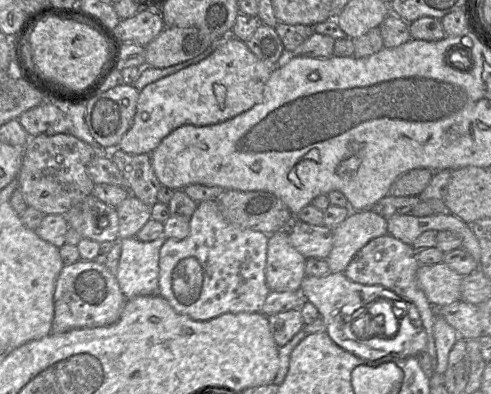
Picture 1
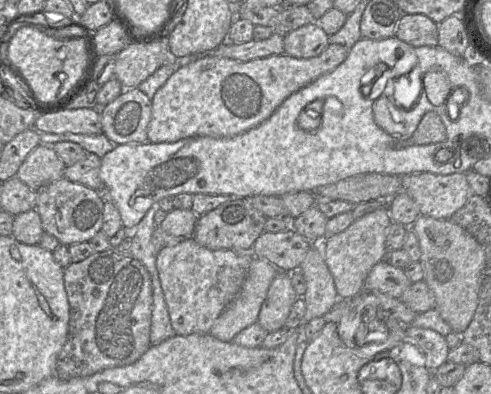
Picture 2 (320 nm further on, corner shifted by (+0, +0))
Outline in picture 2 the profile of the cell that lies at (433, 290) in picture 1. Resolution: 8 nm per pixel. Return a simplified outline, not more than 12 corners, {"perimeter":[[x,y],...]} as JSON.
{"perimeter":[[383,260],[364,291],[400,298],[411,284],[404,269]]}

